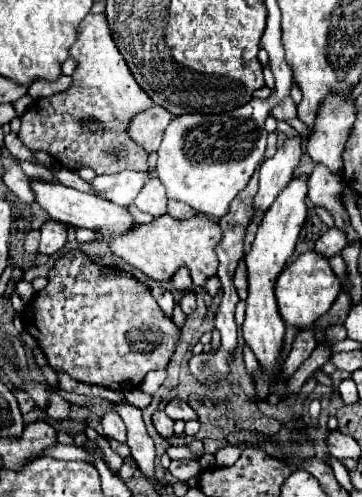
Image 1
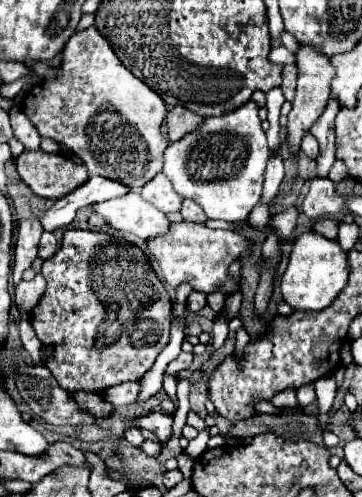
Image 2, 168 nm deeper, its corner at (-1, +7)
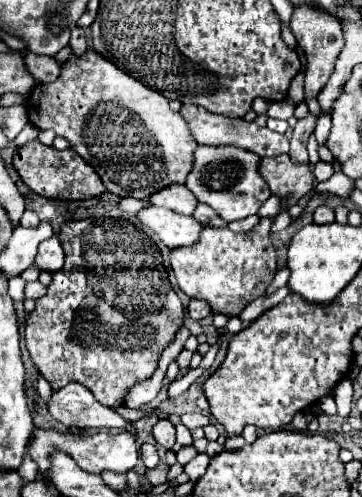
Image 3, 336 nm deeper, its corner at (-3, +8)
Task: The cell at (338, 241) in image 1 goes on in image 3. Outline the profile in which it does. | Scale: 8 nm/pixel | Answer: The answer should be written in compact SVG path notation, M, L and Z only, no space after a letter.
M321 206L315 210L313 220L315 220L315 224L331 224L331 222L335 222L335 212L327 206Z

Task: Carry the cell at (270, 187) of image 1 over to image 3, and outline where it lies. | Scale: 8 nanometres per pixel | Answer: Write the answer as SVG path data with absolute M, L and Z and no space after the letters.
M301 8L299 12L293 12L291 16L291 32L297 38L299 48L305 52L305 100L307 98L315 98L327 84L327 80L331 78L331 72L335 68L337 56L345 46L345 38L343 38L343 30L339 20L335 20L335 16L323 16L323 12L311 12L311 8Z

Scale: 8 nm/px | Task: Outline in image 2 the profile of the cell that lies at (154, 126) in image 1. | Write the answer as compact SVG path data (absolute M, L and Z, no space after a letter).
M181 105L169 109L167 123L165 123L169 141L179 141L179 137L183 137L185 133L193 133L191 129L199 129L201 121L205 121L205 117L189 111L189 109L181 107Z

